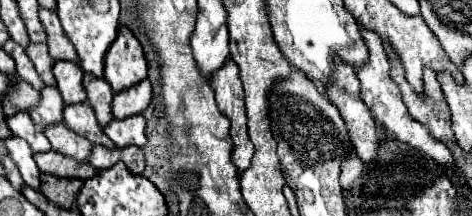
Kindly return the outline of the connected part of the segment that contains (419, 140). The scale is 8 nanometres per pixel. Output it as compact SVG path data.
M362 30L362 36L366 40L366 46L370 50L370 62L366 66L362 66L362 70L358 72L358 80L360 80L360 90L362 90L362 100L366 102L366 106L370 106L374 118L378 122L384 124L384 128L388 132L394 134L394 138L402 144L408 144L416 150L420 150L422 154L430 156L432 160L436 160L442 166L452 166L452 152L440 142L436 140L430 130L426 126L422 126L418 120L414 120L406 108L406 104L402 102L402 94L398 84L394 84L392 76L390 76L390 58L382 46L382 40L378 38L378 34L370 34L370 30Z

